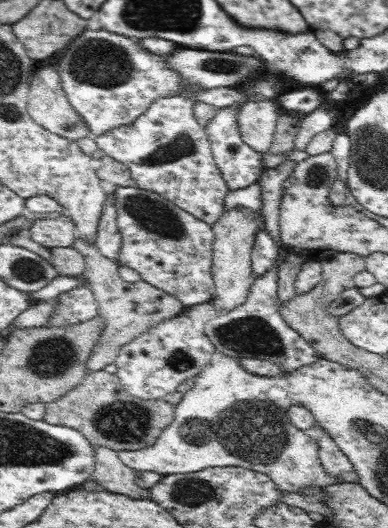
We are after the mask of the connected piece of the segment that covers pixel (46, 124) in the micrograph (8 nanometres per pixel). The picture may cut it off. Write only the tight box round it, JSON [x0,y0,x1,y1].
[27,65,91,141]

